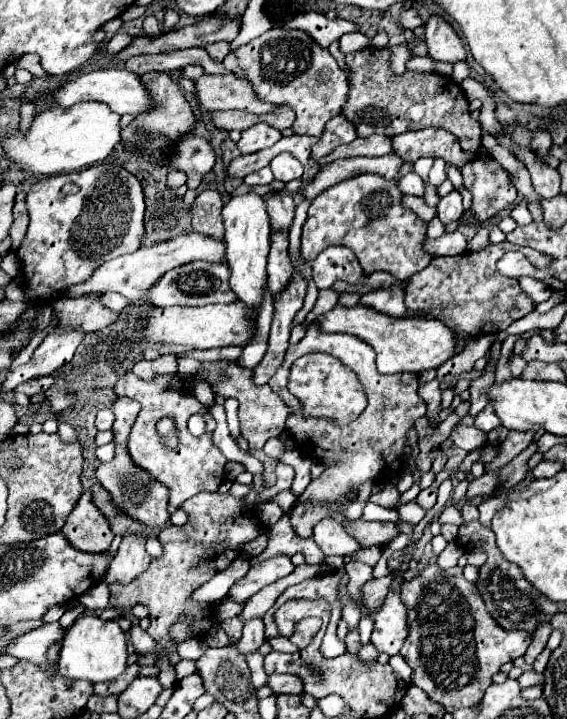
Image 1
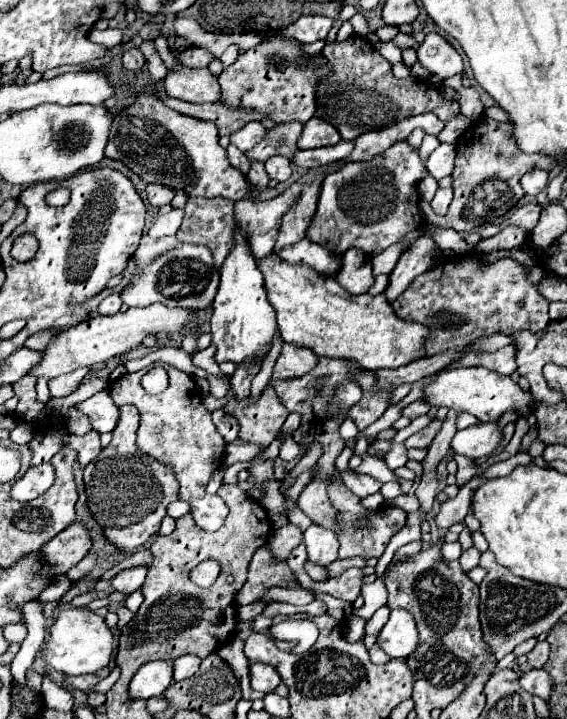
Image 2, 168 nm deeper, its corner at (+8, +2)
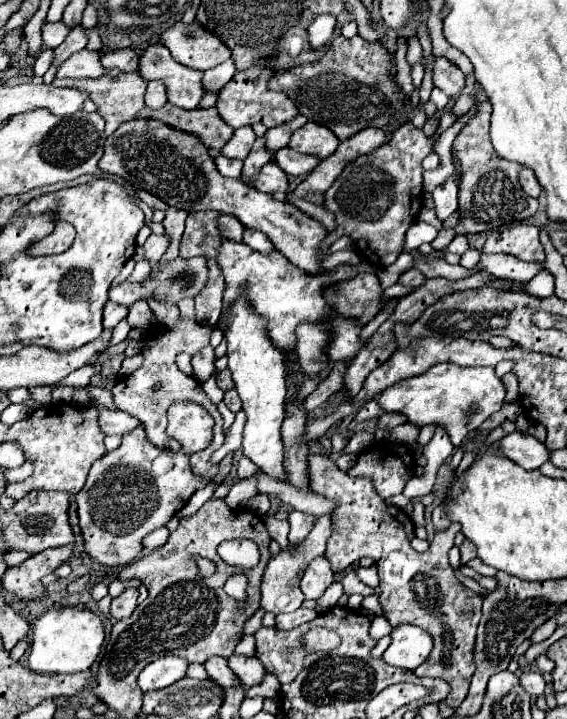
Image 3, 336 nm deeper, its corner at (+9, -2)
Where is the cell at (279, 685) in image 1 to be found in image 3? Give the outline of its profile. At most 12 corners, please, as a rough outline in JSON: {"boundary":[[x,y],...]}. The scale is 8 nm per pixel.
{"boundary":[[240,654],[228,666],[246,688],[262,682],[266,670],[258,658]]}

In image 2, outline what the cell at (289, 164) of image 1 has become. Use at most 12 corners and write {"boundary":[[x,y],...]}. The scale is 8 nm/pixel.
{"boundary":[[271,156],[265,170],[271,178],[285,182],[291,178],[291,162]]}

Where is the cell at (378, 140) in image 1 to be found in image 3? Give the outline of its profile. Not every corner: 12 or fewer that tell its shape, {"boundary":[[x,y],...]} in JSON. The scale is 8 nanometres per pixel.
{"boundary":[[280,148],[274,154],[286,174],[310,174],[318,158]]}

